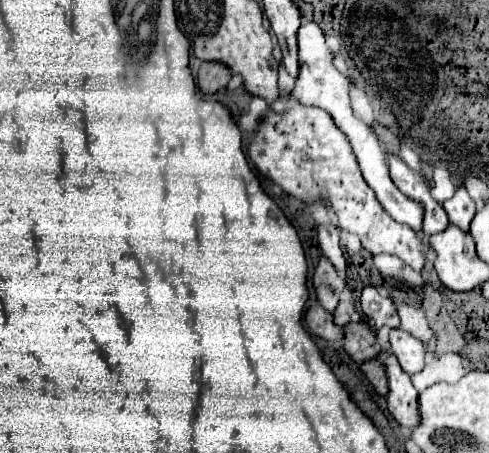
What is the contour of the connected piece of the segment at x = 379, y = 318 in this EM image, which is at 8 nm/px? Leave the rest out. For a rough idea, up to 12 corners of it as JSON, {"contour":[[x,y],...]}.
{"contour":[[374,286],[362,290],[362,312],[374,328],[398,328],[392,298]]}

